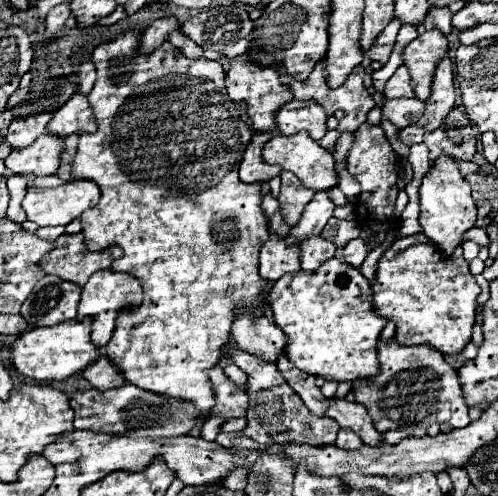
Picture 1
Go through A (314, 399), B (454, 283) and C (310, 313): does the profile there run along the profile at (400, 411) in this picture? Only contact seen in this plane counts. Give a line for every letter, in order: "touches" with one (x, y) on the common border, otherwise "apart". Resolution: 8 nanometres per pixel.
A: apart
B: touches (419, 344)
C: touches (377, 364)

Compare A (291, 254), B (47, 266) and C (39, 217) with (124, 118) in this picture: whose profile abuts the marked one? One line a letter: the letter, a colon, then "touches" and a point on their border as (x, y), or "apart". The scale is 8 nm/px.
A: touches (258, 258)
B: touches (103, 249)
C: touches (93, 184)

